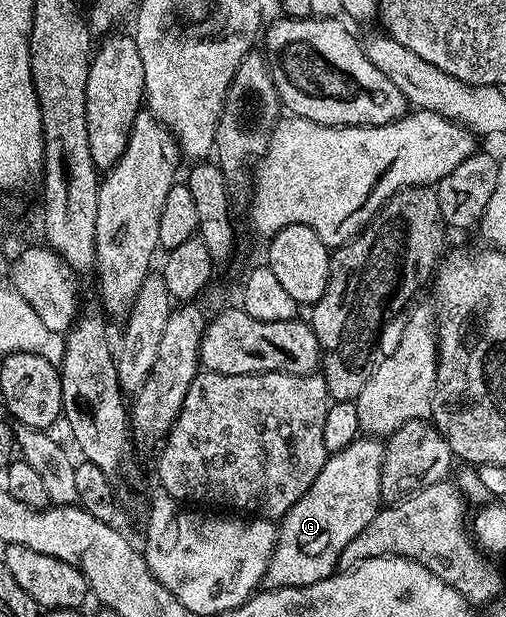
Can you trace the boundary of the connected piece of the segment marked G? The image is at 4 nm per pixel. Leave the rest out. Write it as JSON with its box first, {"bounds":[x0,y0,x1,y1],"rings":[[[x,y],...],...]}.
{"bounds":[265,438,386,589],"rings":[[[359,438],[344,446],[344,450],[328,455],[315,481],[278,524],[278,541],[265,578],[265,583],[271,589],[314,585],[334,574],[344,546],[348,546],[348,542],[352,542],[352,538],[356,538],[356,534],[360,534],[360,530],[364,530],[364,526],[376,518],[383,503],[380,470],[384,466],[385,453],[386,445],[381,439]]]}

